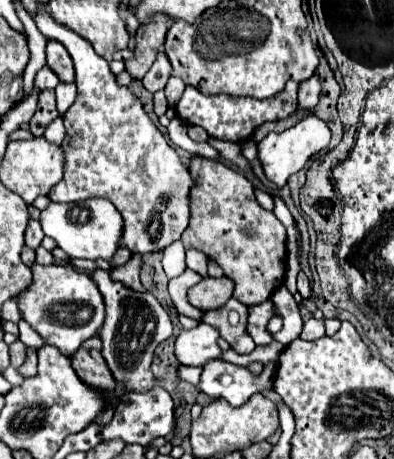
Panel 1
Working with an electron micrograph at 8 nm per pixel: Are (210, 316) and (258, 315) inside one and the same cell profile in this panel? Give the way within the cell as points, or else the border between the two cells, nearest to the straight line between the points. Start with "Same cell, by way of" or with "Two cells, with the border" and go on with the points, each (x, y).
Two cells, with the border (248, 306), (248, 330), (249, 335), (253, 337), (253, 341), (255, 341), (256, 346)

